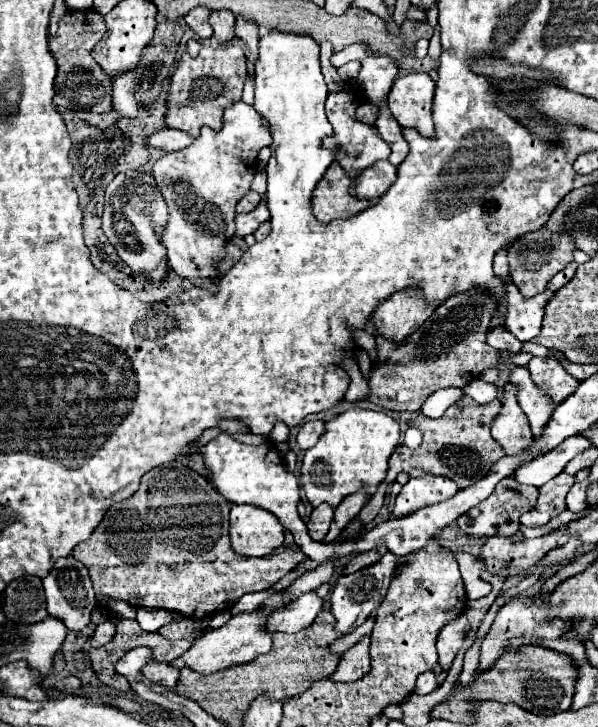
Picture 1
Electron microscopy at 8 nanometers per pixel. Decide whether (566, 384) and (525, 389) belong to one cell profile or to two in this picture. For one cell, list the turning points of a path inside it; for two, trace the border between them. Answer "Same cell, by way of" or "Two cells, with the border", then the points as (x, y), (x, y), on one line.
Two cells, with the border (527, 367), (531, 373), (532, 381), (538, 387), (545, 389), (545, 392), (548, 392), (548, 395), (552, 398), (552, 401), (555, 401), (557, 406)

